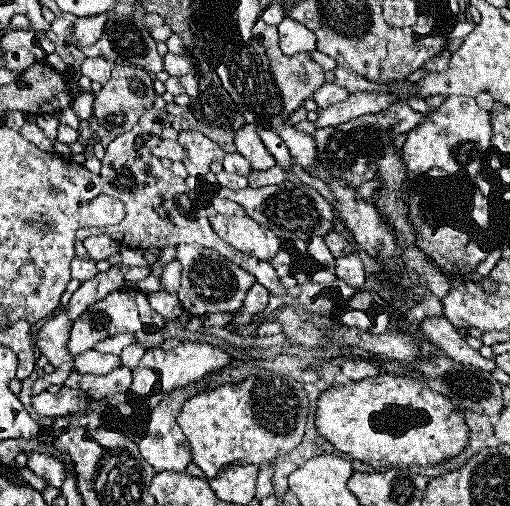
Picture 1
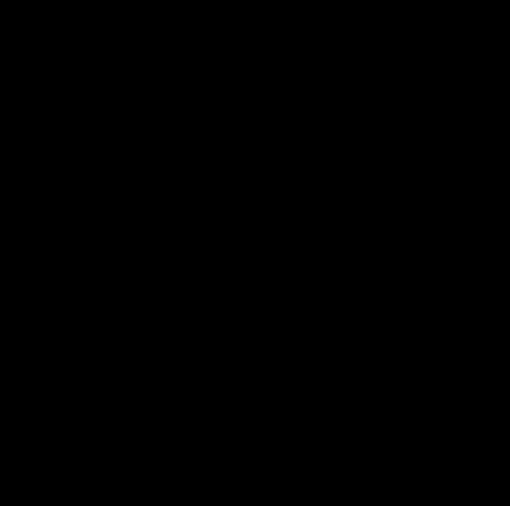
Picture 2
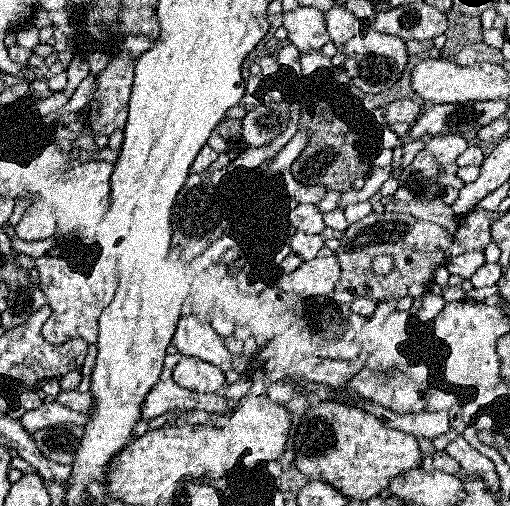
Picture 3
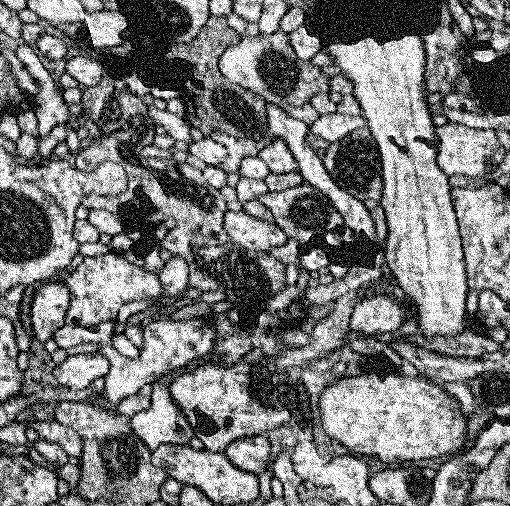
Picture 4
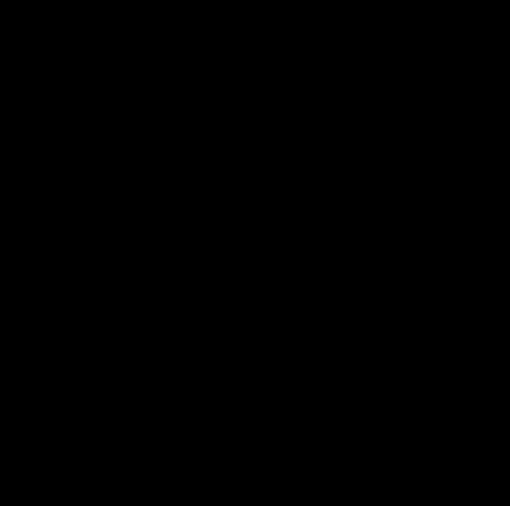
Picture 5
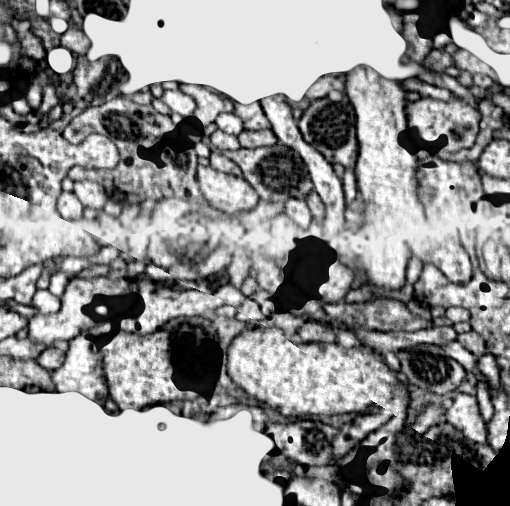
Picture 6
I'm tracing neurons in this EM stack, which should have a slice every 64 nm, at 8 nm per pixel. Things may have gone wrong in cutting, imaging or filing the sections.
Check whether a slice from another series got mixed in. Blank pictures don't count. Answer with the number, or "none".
none

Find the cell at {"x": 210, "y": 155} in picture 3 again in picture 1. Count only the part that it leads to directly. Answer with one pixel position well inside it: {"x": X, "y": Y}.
{"x": 329, "y": 95}

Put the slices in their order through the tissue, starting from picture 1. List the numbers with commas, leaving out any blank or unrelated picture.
1, 6, 4, 3

